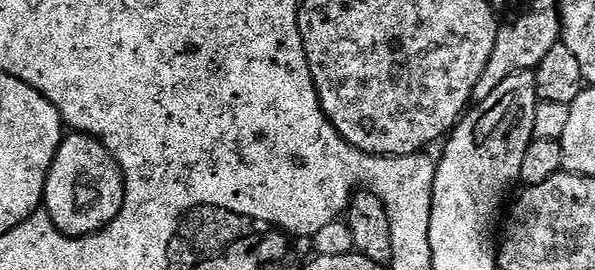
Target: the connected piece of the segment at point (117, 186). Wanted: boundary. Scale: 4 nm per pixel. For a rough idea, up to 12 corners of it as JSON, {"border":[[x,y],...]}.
{"border":[[89,134],[63,137],[45,213],[61,234],[96,234],[126,180]]}

